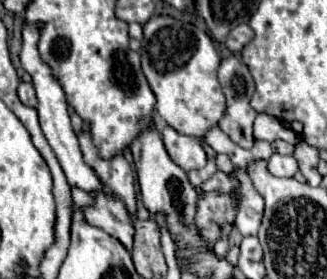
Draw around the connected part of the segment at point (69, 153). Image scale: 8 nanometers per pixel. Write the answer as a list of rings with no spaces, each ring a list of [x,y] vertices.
[[[23,21],[23,51],[21,51],[21,65],[23,69],[33,77],[33,85],[35,85],[35,91],[37,91],[37,99],[39,99],[39,105],[37,105],[37,113],[39,113],[39,123],[41,123],[41,129],[43,129],[43,135],[47,137],[57,161],[61,163],[63,171],[65,171],[65,177],[67,177],[67,183],[71,187],[79,187],[83,191],[97,191],[97,193],[105,193],[105,195],[113,195],[101,181],[99,177],[95,177],[95,171],[83,161],[83,153],[79,149],[79,141],[77,141],[77,135],[71,127],[71,121],[69,121],[69,111],[67,111],[67,99],[65,99],[65,93],[63,93],[63,87],[59,85],[59,79],[55,77],[55,73],[51,73],[51,67],[39,57],[39,49],[37,49],[37,43],[39,43],[39,29],[43,29],[43,25],[31,25],[27,21]]]

